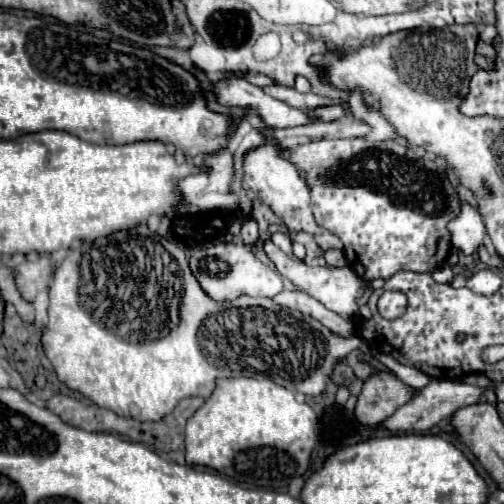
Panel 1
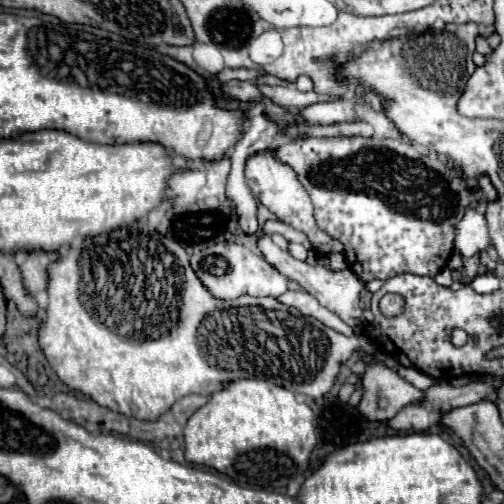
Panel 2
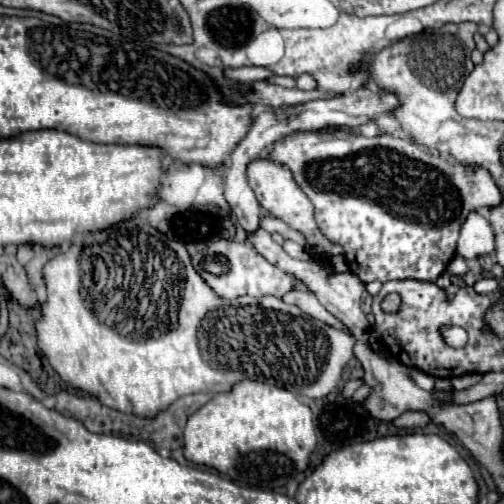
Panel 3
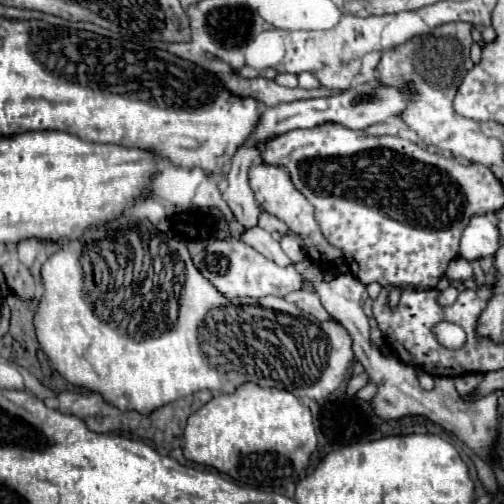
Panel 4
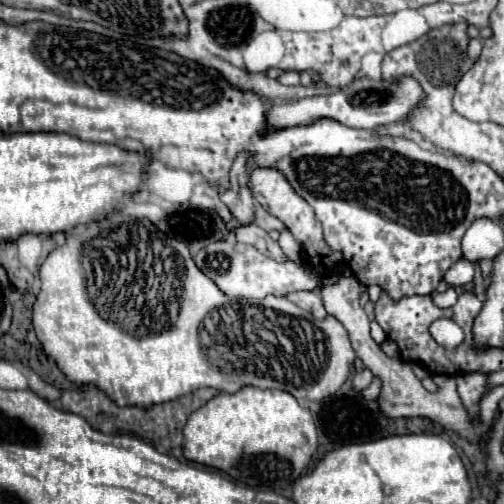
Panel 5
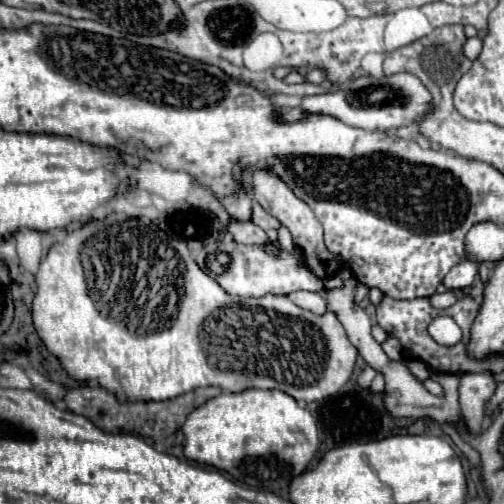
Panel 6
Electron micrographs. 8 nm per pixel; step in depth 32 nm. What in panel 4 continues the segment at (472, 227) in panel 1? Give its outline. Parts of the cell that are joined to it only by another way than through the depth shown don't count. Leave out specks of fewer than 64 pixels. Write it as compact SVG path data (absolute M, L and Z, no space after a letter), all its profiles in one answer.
M490 214L472 216L466 224L460 240L460 256L466 260L478 260L494 256L500 246L500 234Z

